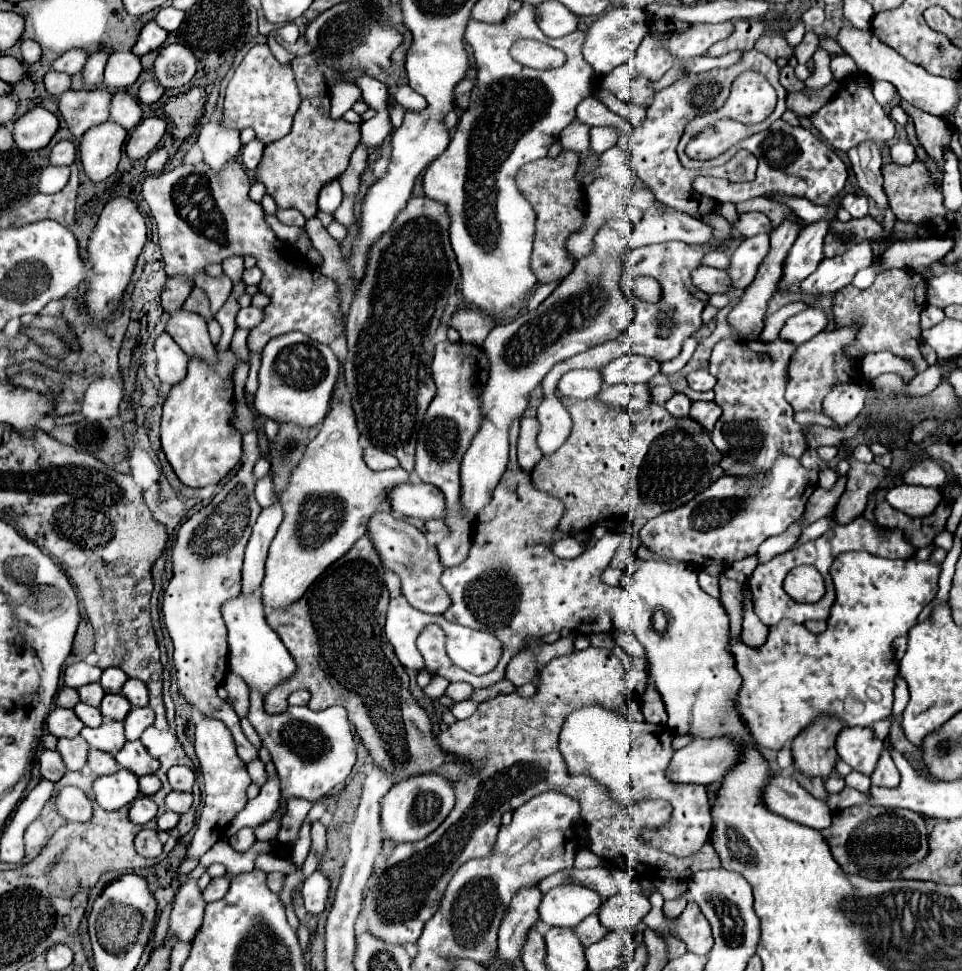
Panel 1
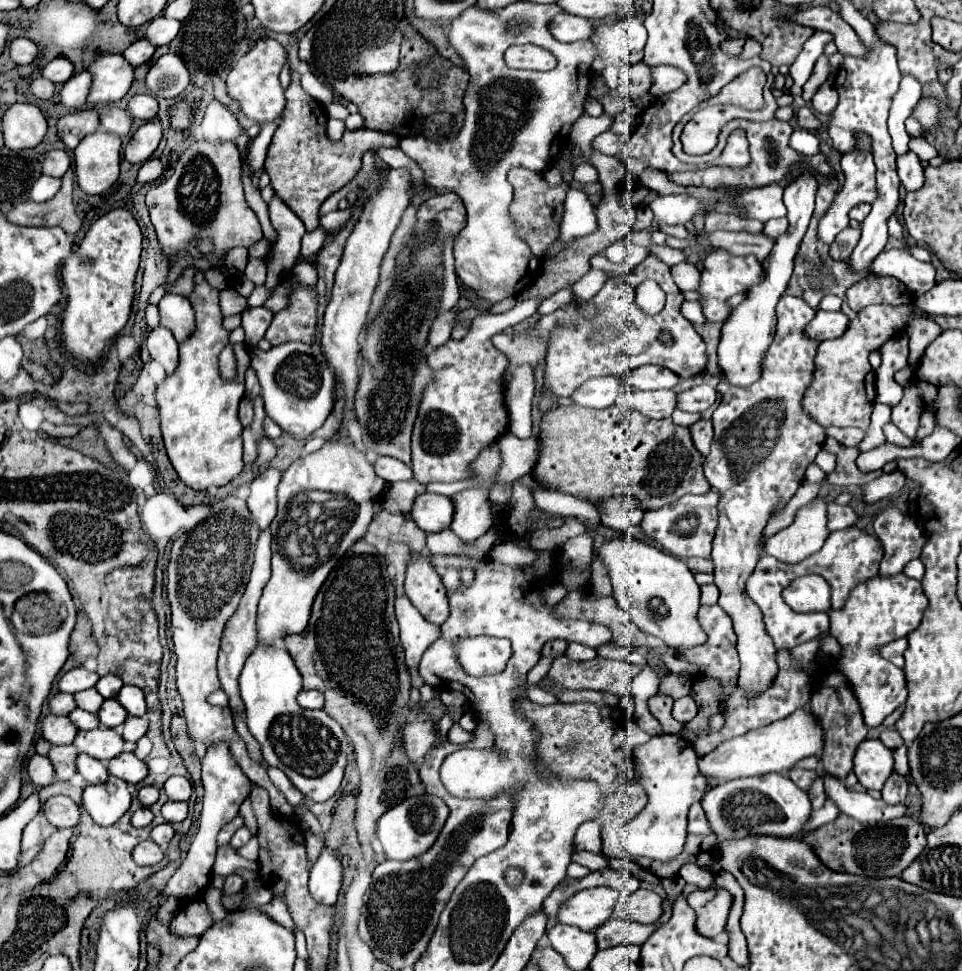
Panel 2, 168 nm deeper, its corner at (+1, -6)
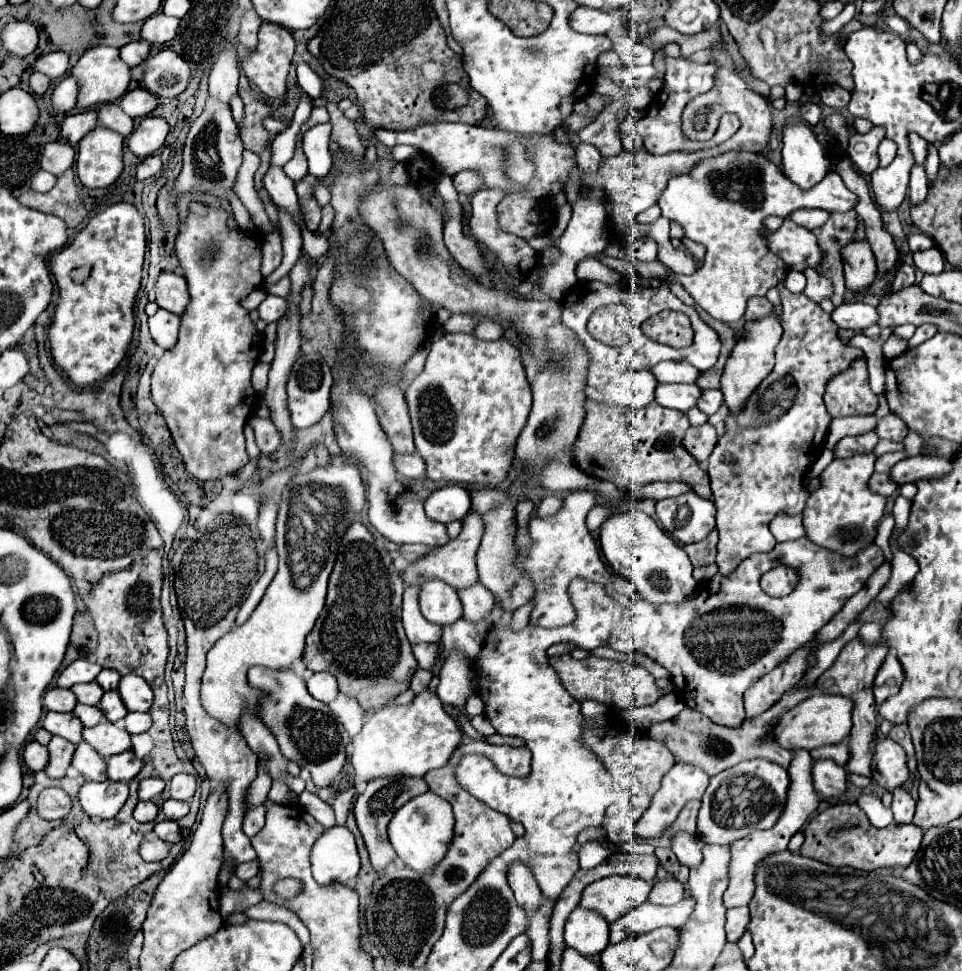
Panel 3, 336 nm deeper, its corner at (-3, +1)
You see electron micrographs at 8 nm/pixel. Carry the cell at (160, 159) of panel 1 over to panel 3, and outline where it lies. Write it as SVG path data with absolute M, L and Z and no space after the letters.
M150 155L150 157L146 157L146 159L138 165L136 179L138 179L138 181L144 181L144 179L148 179L148 177L154 177L154 175L160 171L160 167L162 167L160 157L158 157L158 155Z

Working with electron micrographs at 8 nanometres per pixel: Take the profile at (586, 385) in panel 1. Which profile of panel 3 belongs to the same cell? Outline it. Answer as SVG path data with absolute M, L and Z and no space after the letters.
M634 371L622 373L618 379L610 381L600 393L604 399L626 405L632 409L642 409L654 401L654 389L658 387L658 379L650 371Z

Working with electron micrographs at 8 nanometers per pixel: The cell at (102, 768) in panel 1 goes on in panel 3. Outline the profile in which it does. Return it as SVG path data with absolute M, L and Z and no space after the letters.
M86 741L76 745L72 767L78 769L88 781L106 781L106 761Z

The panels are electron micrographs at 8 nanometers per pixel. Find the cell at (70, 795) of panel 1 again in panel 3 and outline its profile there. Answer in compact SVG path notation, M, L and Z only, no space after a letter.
M44 789L40 795L38 795L38 815L42 819L64 819L70 811L70 797L66 795L66 791L62 789Z

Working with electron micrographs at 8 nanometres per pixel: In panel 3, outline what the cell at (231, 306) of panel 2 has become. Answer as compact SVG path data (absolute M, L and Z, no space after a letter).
M254 289L254 291L252 291L252 293L242 301L242 305L244 305L246 309L252 311L252 309L256 309L256 307L266 299L266 295L268 295L268 293L266 293L264 289Z

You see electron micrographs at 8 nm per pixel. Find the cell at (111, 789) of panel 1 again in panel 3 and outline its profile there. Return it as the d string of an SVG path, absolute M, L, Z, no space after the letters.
M102 781L102 783L84 783L78 793L78 801L86 815L110 819L122 809L128 797L128 785L124 781Z

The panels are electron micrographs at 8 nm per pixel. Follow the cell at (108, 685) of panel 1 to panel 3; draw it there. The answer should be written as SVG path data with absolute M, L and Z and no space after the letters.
M102 669L96 677L96 681L100 683L100 687L104 691L110 691L110 689L116 689L118 687L118 681L120 681L120 675L114 671L114 669Z

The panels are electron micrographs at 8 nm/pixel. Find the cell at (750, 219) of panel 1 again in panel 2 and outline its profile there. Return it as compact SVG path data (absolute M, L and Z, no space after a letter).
M778 218L778 220L768 220L762 228L762 234L764 236L770 236L770 238L776 238L780 234L784 234L788 228L788 220L786 218Z

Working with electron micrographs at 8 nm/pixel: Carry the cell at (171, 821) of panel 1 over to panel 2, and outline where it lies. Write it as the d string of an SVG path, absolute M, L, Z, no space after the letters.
M164 822L164 824L158 824L158 826L152 828L152 836L150 838L156 844L166 844L166 842L172 840L172 836L174 836L174 828L168 822Z

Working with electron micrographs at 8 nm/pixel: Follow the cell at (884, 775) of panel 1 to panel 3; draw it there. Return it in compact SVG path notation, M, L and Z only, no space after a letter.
M894 789L894 801L892 801L892 813L894 813L894 823L910 823L914 817L914 807L916 801L910 797L906 789Z

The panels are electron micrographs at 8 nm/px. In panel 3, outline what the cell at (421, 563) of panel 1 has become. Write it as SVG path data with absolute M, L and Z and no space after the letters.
M434 579L424 583L420 589L420 609L430 623L446 627L462 617L460 597L450 585Z

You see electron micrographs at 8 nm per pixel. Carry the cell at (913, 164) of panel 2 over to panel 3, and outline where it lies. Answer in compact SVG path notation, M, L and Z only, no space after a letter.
M914 165L914 169L912 169L908 195L910 195L908 197L910 199L910 207L920 205L926 199L926 195L928 195L928 177L926 177L924 167L920 167L920 165Z

